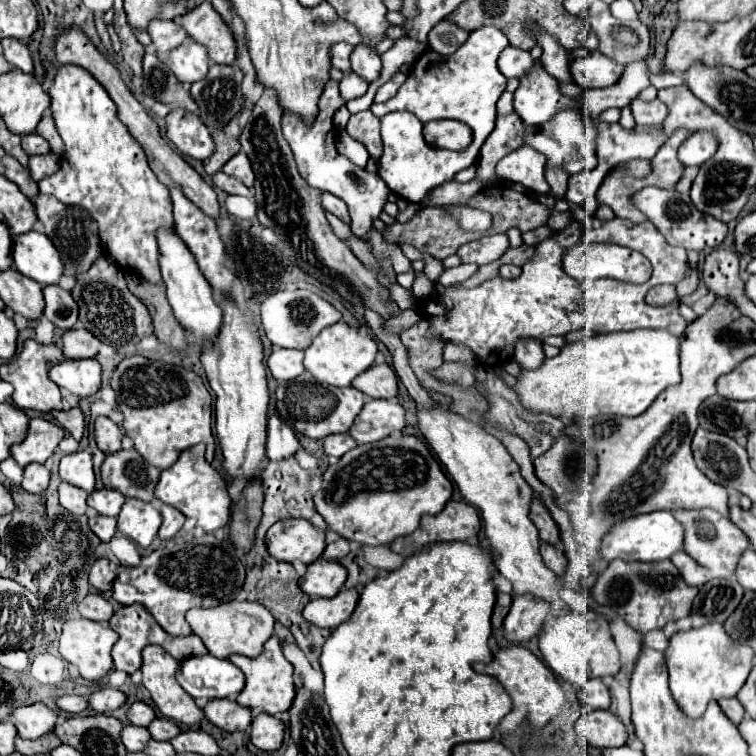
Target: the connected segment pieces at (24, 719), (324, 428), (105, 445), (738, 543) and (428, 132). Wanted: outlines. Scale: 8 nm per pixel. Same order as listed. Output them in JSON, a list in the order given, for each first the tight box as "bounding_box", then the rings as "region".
[{"bounding_box":[11,704,57,740],"region":[[[31,704],[31,706],[19,706],[11,712],[17,734],[21,738],[35,740],[47,732],[53,730],[57,722],[57,714],[47,708],[45,704]]]},{"bounding_box":[277,374,365,438],"region":[[[303,374],[287,386],[283,398],[279,396],[277,412],[285,418],[285,422],[293,430],[301,432],[303,436],[325,438],[329,434],[347,432],[351,428],[355,416],[361,412],[363,404],[365,404],[365,394],[359,392],[357,388],[353,388],[353,386],[337,388],[337,386],[321,384],[311,374]]]},{"bounding_box":[95,416,123,454],"region":[[[99,416],[95,420],[95,442],[101,452],[113,454],[121,450],[121,438],[123,438],[123,432],[115,422],[111,422],[105,416]]]},{"bounding_box":[671,510,749,586],"region":[[[679,510],[675,516],[685,526],[685,552],[675,554],[671,562],[679,568],[685,582],[691,586],[701,586],[716,578],[731,578],[741,554],[749,548],[749,538],[743,530],[737,528],[727,516],[713,510]]]},{"bounding_box":[423,120,473,150],"region":[[[435,120],[423,126],[423,136],[427,144],[447,150],[463,150],[471,144],[473,136],[469,126],[457,120]]]}]

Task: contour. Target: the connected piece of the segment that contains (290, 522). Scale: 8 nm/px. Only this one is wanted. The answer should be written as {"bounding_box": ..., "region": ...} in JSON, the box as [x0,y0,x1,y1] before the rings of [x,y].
{"bounding_box":[267,518,325,564],"region":[[[287,518],[287,520],[279,520],[275,522],[269,530],[267,530],[267,548],[269,554],[281,562],[295,562],[301,560],[305,564],[315,562],[321,552],[325,550],[325,532],[315,530],[311,526],[309,520],[297,520],[297,518]]]}

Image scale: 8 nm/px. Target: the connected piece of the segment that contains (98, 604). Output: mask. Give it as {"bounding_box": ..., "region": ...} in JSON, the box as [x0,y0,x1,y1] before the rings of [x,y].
{"bounding_box":[79,594,113,622],"region":[[[87,594],[85,600],[79,604],[79,612],[83,618],[95,622],[107,622],[113,616],[113,606],[101,594]]]}

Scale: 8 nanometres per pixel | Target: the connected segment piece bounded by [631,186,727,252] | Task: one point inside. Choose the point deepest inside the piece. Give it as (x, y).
(673, 214)

